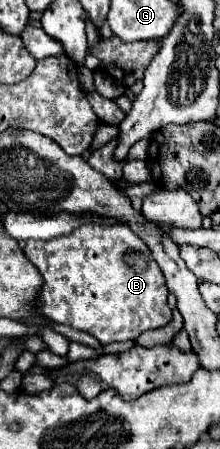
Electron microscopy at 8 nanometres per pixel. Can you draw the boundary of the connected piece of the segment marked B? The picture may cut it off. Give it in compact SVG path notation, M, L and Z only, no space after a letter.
M87 223L87 225L81 225L79 229L75 229L73 233L69 235L61 235L61 237L53 237L49 241L27 241L25 245L25 255L29 257L29 261L39 267L43 279L45 279L45 285L39 293L39 299L41 299L41 313L47 315L51 321L55 323L61 323L61 325L71 325L73 329L79 329L79 331L85 331L89 335L93 335L101 345L107 345L107 343L115 343L115 341L131 341L131 339L137 339L143 331L151 331L151 329L159 329L159 327L165 327L169 321L171 321L171 309L167 307L167 285L165 285L165 279L163 279L163 273L159 269L159 265L153 261L147 245L131 231L127 229L125 225L101 225L101 223Z

